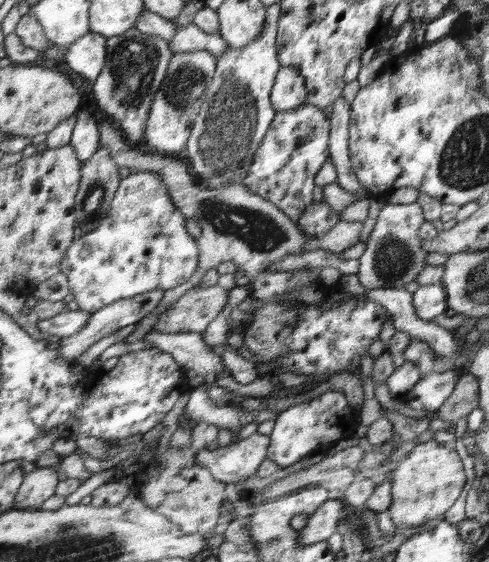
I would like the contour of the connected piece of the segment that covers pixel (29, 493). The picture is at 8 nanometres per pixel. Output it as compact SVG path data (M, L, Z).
M40 467L27 474L17 496L16 508L40 510L41 506L57 495L60 476L51 467Z

